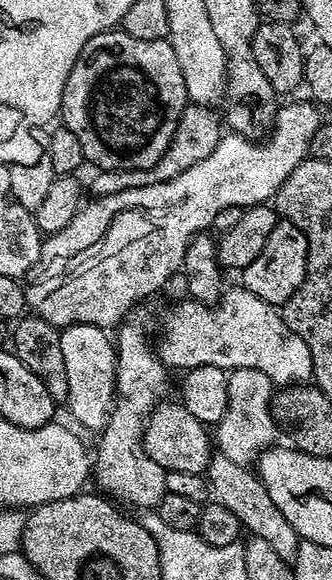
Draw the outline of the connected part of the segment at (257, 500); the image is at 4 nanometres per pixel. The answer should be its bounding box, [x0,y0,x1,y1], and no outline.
[203,454,299,562]

